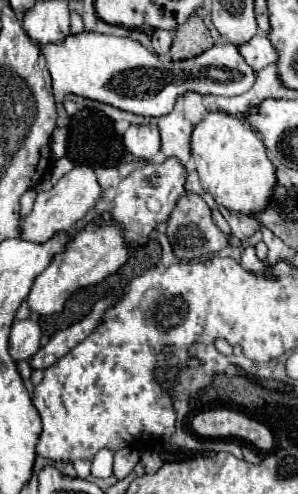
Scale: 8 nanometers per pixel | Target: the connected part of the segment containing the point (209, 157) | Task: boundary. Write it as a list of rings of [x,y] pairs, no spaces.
[[[211,110],[195,124],[191,134],[191,156],[195,160],[201,186],[219,206],[239,214],[253,214],[269,204],[275,186],[275,168],[267,158],[267,148],[247,120],[221,110]]]

